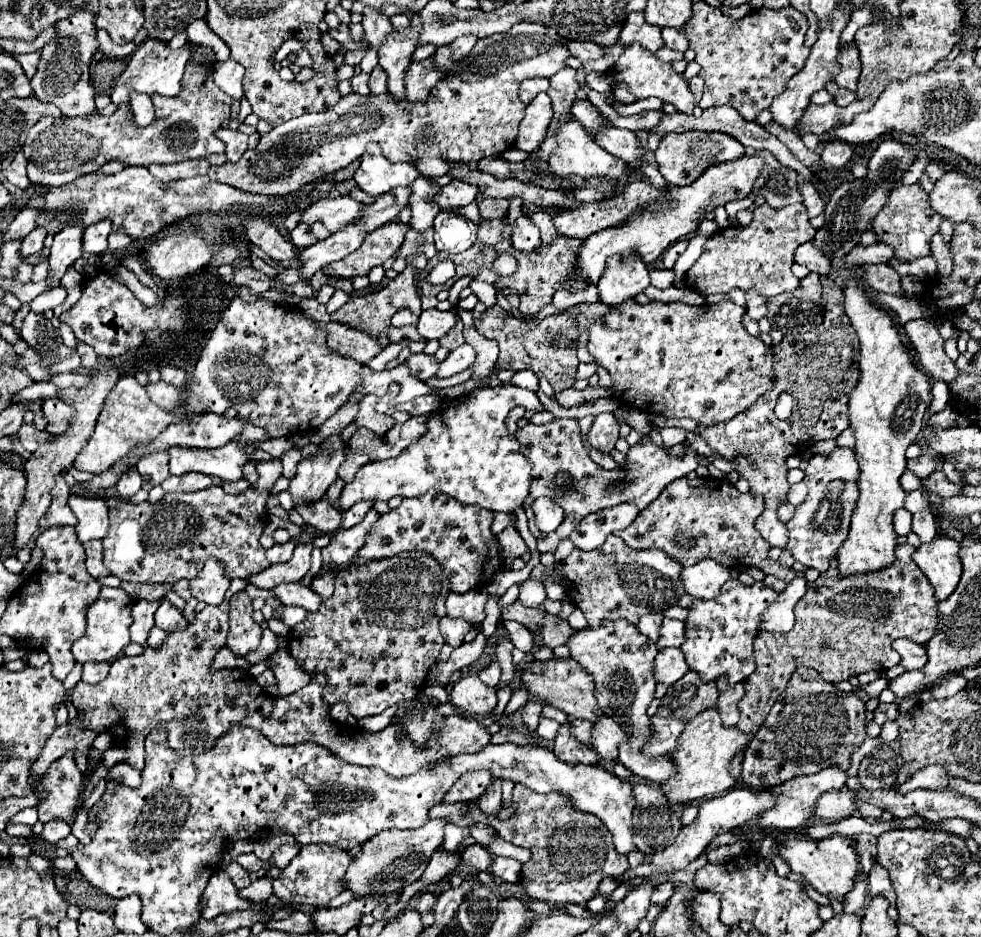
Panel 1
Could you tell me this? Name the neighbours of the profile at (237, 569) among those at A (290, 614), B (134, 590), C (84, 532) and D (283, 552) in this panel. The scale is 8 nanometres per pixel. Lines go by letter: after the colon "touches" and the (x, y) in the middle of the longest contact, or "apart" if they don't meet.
A: apart
B: touches (147, 582)
C: touches (108, 518)
D: touches (266, 557)

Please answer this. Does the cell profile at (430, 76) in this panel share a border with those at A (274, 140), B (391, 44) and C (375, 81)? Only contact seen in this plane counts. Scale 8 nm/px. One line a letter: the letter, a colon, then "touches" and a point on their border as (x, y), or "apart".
A: touches (431, 93)
B: touches (403, 80)
C: apart

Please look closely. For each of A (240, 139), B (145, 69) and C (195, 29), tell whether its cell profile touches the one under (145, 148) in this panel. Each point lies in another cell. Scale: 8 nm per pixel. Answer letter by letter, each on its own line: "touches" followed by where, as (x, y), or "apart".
A: touches (220, 139)
B: touches (180, 83)
C: touches (210, 48)

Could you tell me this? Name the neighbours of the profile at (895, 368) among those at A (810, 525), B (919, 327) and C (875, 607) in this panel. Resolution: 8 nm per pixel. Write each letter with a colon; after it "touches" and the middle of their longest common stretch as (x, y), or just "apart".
A: touches (855, 504)
B: touches (926, 373)
C: touches (866, 573)

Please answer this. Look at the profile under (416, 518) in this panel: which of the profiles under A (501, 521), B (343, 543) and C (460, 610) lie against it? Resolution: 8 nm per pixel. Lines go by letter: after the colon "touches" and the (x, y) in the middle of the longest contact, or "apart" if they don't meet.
A: touches (490, 525)
B: touches (366, 539)
C: touches (467, 590)

